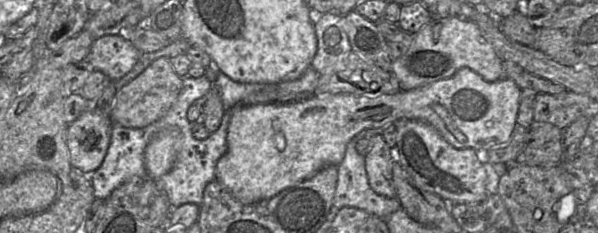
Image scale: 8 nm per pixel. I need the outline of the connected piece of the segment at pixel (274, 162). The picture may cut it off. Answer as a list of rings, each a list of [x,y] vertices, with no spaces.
[[[469,68],[459,69],[452,77],[434,82],[427,86],[423,86],[411,91],[399,91],[396,94],[381,94],[381,95],[362,95],[357,96],[353,94],[325,94],[325,95],[312,95],[307,96],[304,100],[298,100],[291,103],[257,103],[253,105],[239,104],[226,112],[231,113],[231,118],[228,125],[227,132],[227,150],[225,154],[218,160],[216,164],[216,179],[222,183],[242,204],[254,204],[263,200],[270,199],[283,190],[291,187],[303,180],[310,178],[320,169],[326,166],[338,166],[344,159],[347,144],[358,133],[368,129],[382,130],[386,126],[398,123],[401,120],[418,120],[431,125],[436,129],[439,134],[454,148],[466,149],[471,148],[478,153],[485,153],[500,145],[505,145],[510,140],[513,130],[517,126],[517,116],[520,104],[521,89],[510,78],[503,78],[493,83],[486,82],[482,77]]]

